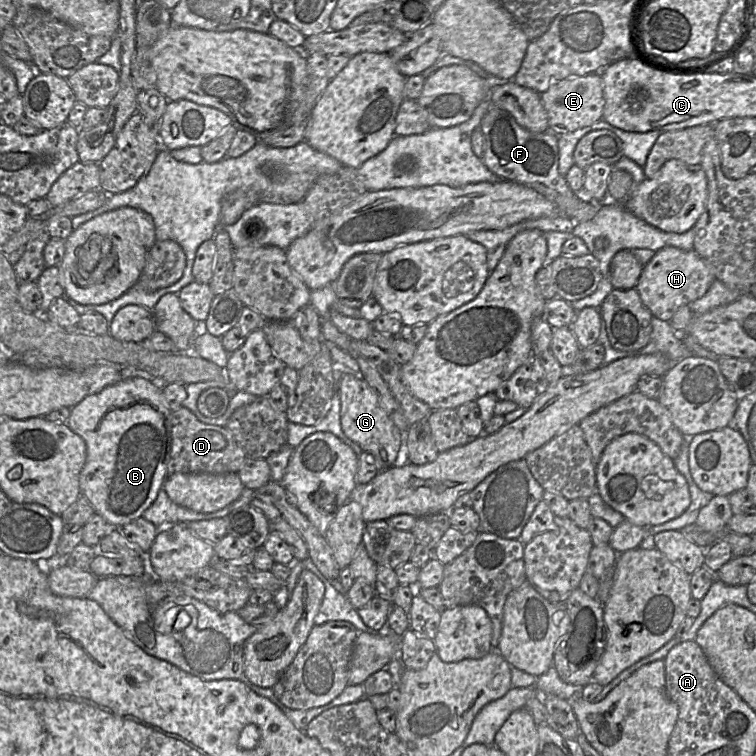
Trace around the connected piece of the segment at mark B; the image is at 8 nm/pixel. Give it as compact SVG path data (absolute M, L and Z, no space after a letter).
M131 377L124 379L116 384L102 389L100 392L85 397L76 406L71 408L70 417L67 421L68 427L79 435L86 444L86 460L79 476L79 486L81 495L85 496L93 506L95 513L102 516L114 529L120 529L127 523L143 517L144 512L155 501L158 492L163 488L168 476L168 463L171 450L171 413L167 401L163 394L163 385L158 381L143 377Z

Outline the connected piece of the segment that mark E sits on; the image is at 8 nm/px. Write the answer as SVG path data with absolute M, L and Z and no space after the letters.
M591 73L555 82L541 94L541 100L548 115L549 130L557 136L590 126L603 118L605 99L601 73Z

